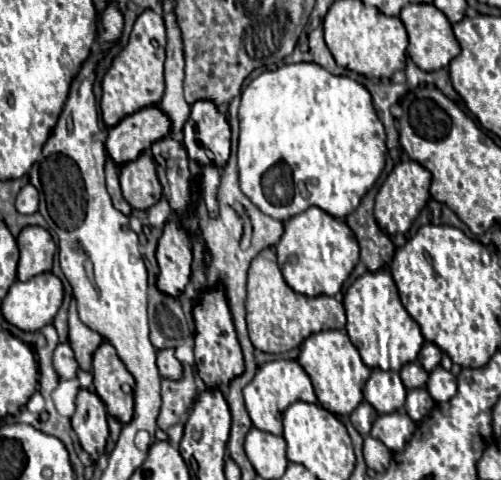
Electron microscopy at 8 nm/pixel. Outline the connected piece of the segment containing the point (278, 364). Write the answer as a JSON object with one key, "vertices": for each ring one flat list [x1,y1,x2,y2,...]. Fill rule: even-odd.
{"vertices":[[276,359,258,367,256,377,250,381,248,387,244,387,244,401,246,401,246,409,250,413,254,427,258,427,260,431,268,431,272,435,282,435,284,409,292,405,294,401,316,403,316,393,314,393,310,377,306,375,306,371,302,369,298,361]]}

